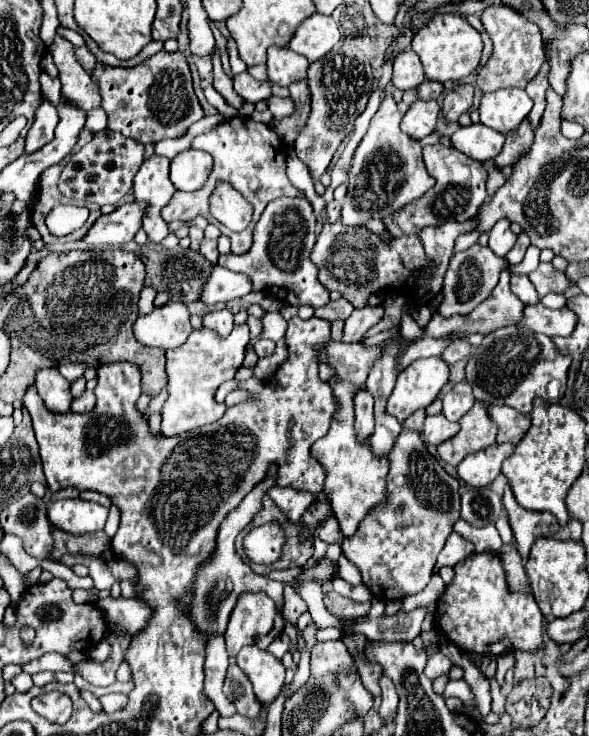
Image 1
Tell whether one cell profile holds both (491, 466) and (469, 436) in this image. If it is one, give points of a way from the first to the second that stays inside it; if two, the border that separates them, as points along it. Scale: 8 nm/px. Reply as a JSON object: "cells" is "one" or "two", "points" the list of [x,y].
{"cells":"two","points":[[457,467],[463,461],[463,458],[466,458],[469,454],[484,450],[487,446],[492,446],[496,443]]}

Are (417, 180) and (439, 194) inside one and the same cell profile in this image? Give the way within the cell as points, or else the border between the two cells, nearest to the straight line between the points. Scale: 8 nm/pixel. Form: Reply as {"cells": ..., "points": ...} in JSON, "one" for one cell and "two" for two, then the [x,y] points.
{"cells":"two","points":[[383,221],[388,215],[402,210],[408,203],[419,201],[435,186],[436,180],[428,174],[425,168],[422,148]]}

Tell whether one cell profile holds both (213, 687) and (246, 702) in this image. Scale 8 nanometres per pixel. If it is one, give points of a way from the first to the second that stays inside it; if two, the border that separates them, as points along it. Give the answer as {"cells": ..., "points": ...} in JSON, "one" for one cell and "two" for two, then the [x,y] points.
{"cells":"two","points":[[228,665],[228,670],[226,673],[226,678],[222,687],[222,691],[225,693],[225,696],[235,705],[235,708],[237,709],[238,713]]}

